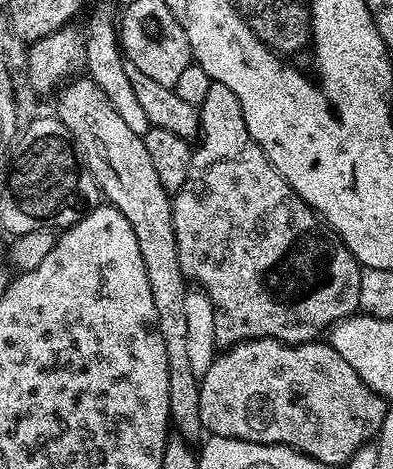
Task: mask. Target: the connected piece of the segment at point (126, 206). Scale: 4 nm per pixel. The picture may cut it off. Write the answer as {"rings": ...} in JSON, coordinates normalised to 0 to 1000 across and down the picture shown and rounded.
{"rings":[[[191,164],[165,179],[148,207],[145,252],[173,275],[209,345],[244,386],[257,422],[277,439],[305,446],[326,480],[336,480],[336,497],[346,497],[356,548],[366,554],[366,582],[377,582],[377,608],[387,616],[397,693],[407,719],[417,719],[417,753],[427,761],[433,898],[461,934],[501,938],[519,919],[509,898],[509,804],[489,795],[478,772],[478,684],[468,652],[478,599],[458,574],[448,539],[435,409],[422,407],[407,394],[407,377],[397,377],[369,294],[326,275],[305,241],[295,241],[285,215],[275,215],[265,190],[254,190],[239,168]]]}

